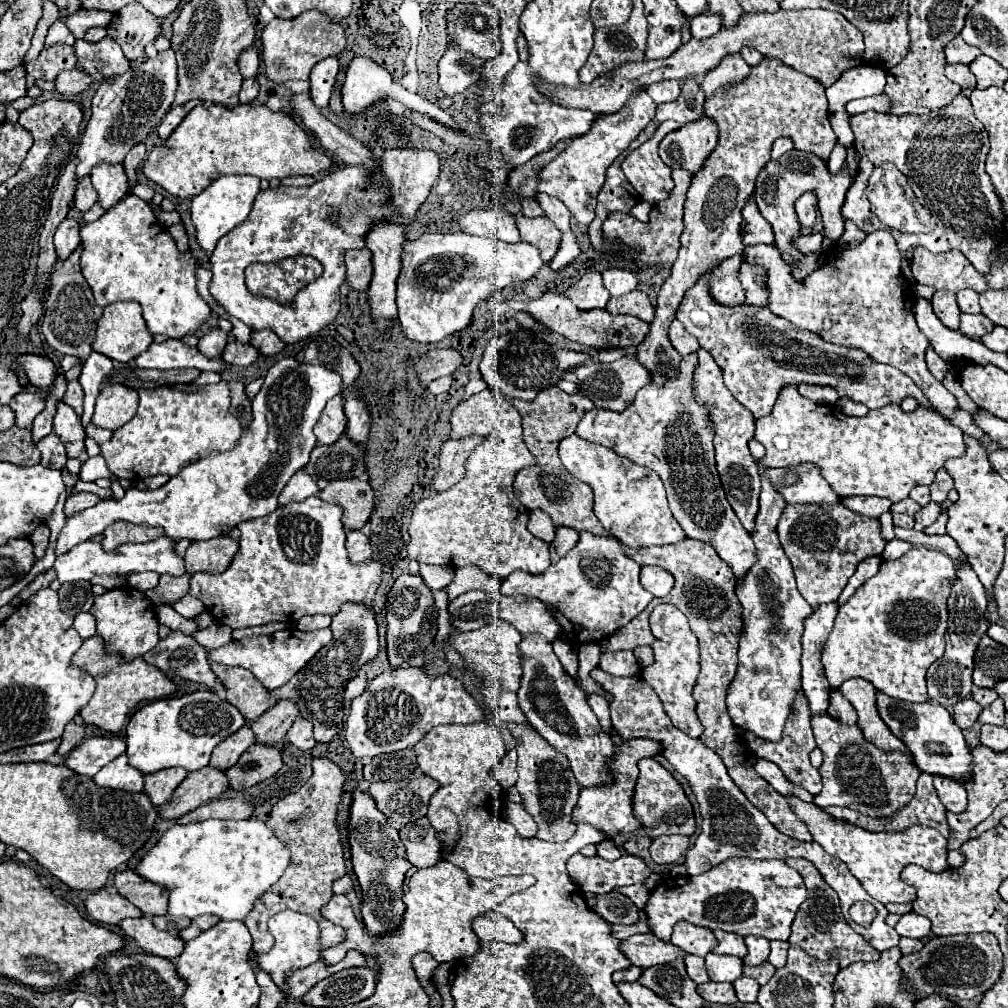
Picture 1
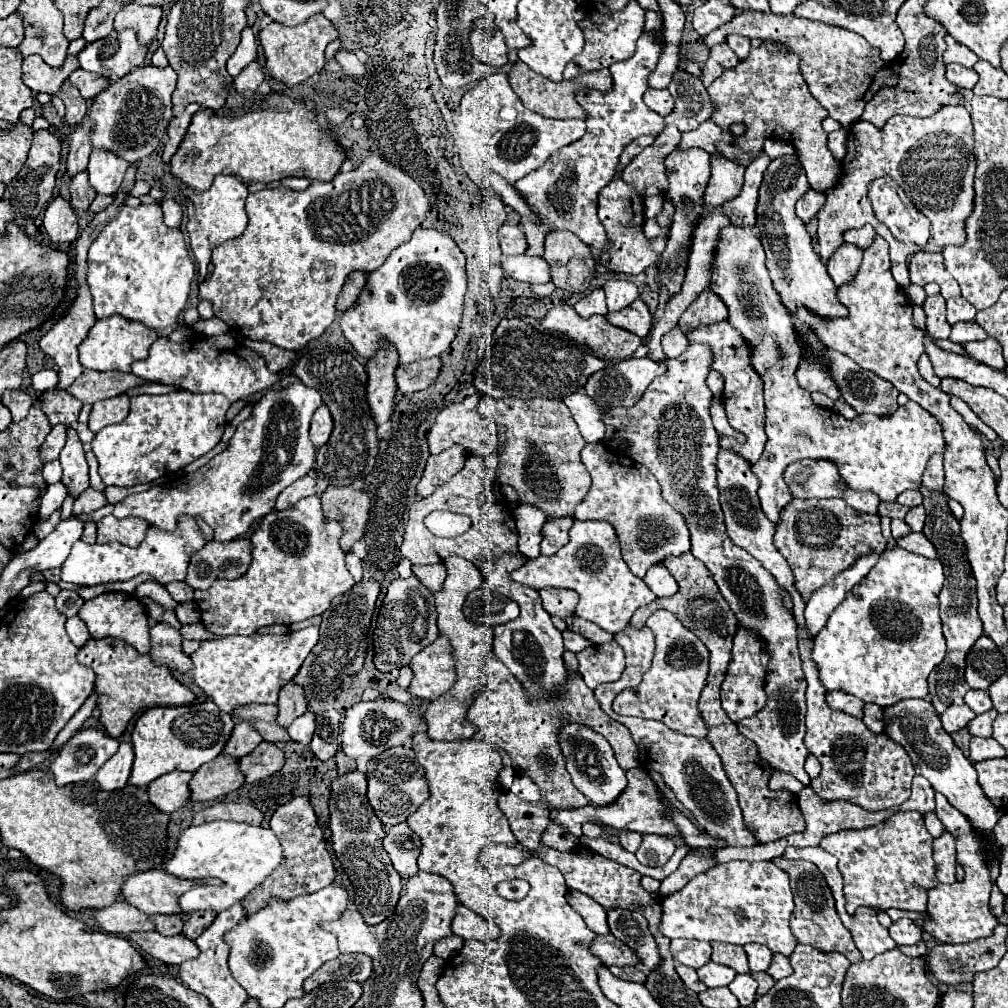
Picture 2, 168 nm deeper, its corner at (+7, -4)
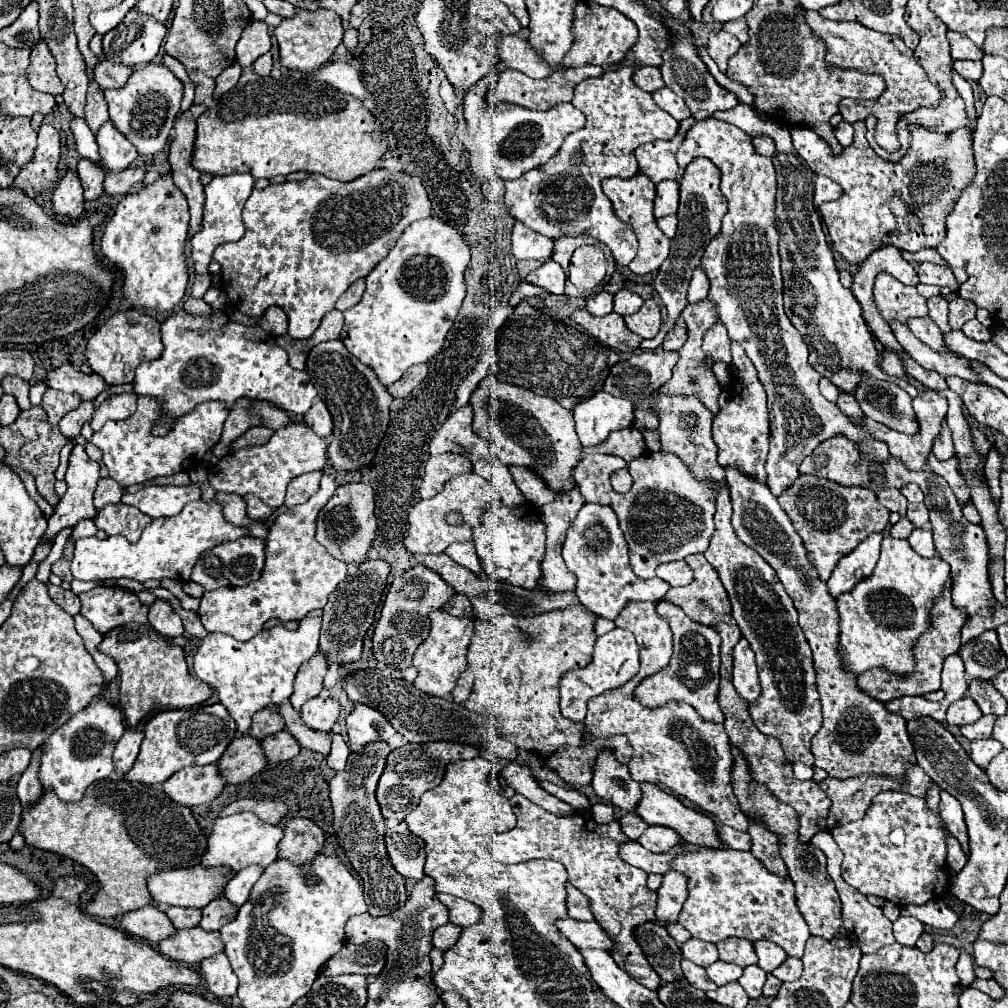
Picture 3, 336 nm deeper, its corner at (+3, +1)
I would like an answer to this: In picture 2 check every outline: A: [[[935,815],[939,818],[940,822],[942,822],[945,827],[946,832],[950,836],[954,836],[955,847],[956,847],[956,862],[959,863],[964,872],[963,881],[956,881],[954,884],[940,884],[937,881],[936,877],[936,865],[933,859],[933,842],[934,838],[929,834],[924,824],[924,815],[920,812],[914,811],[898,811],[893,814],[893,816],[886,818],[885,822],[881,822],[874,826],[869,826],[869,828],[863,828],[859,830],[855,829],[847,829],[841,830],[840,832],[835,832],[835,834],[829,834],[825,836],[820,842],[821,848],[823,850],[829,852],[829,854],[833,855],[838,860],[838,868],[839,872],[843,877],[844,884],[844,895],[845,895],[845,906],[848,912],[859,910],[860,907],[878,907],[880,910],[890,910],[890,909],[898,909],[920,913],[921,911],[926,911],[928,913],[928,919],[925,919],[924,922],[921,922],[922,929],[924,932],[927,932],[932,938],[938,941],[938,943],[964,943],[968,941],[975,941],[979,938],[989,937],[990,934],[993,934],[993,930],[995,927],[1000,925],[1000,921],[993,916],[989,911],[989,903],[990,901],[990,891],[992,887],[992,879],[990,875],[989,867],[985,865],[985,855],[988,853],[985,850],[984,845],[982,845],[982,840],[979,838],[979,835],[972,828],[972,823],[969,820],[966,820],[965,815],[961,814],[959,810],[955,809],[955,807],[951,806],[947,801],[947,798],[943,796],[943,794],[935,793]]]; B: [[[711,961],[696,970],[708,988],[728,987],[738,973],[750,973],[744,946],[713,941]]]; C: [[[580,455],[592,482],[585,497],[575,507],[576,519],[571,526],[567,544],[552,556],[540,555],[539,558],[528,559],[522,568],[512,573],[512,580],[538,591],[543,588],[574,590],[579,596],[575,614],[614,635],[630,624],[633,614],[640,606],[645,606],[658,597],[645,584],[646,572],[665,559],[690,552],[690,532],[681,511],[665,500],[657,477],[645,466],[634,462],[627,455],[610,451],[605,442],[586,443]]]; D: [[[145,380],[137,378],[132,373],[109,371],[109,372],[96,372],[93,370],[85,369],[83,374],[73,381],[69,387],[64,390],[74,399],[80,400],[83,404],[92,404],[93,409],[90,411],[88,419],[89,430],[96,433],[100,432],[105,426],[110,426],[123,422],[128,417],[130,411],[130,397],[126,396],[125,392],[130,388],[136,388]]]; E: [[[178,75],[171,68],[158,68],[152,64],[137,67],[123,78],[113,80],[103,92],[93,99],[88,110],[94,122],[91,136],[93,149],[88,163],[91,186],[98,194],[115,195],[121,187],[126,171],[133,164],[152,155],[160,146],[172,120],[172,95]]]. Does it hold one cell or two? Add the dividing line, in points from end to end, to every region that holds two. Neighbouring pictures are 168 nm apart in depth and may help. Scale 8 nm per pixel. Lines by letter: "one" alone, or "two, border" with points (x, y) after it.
A: two, border (939, 884), (927, 892), (926, 911)
B: two, border (711, 961), (731, 967), (737, 973)
C: two, border (576, 519), (607, 520), (615, 531), (621, 556), (626, 566), (633, 574), (643, 579)
D: two, border (124, 393), (100, 399), (92, 404)
E: two, border (93, 148), (101, 147), (108, 149), (132, 164)

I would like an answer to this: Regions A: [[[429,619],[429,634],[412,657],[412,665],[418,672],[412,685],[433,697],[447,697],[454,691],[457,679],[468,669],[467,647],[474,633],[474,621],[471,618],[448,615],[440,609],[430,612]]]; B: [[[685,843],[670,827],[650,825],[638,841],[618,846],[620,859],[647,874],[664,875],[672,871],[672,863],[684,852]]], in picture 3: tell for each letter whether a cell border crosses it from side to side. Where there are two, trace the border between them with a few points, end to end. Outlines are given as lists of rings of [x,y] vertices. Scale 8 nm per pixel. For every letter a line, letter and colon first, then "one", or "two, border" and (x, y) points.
A: one
B: two, border (637, 842), (653, 852), (664, 852), (681, 843)

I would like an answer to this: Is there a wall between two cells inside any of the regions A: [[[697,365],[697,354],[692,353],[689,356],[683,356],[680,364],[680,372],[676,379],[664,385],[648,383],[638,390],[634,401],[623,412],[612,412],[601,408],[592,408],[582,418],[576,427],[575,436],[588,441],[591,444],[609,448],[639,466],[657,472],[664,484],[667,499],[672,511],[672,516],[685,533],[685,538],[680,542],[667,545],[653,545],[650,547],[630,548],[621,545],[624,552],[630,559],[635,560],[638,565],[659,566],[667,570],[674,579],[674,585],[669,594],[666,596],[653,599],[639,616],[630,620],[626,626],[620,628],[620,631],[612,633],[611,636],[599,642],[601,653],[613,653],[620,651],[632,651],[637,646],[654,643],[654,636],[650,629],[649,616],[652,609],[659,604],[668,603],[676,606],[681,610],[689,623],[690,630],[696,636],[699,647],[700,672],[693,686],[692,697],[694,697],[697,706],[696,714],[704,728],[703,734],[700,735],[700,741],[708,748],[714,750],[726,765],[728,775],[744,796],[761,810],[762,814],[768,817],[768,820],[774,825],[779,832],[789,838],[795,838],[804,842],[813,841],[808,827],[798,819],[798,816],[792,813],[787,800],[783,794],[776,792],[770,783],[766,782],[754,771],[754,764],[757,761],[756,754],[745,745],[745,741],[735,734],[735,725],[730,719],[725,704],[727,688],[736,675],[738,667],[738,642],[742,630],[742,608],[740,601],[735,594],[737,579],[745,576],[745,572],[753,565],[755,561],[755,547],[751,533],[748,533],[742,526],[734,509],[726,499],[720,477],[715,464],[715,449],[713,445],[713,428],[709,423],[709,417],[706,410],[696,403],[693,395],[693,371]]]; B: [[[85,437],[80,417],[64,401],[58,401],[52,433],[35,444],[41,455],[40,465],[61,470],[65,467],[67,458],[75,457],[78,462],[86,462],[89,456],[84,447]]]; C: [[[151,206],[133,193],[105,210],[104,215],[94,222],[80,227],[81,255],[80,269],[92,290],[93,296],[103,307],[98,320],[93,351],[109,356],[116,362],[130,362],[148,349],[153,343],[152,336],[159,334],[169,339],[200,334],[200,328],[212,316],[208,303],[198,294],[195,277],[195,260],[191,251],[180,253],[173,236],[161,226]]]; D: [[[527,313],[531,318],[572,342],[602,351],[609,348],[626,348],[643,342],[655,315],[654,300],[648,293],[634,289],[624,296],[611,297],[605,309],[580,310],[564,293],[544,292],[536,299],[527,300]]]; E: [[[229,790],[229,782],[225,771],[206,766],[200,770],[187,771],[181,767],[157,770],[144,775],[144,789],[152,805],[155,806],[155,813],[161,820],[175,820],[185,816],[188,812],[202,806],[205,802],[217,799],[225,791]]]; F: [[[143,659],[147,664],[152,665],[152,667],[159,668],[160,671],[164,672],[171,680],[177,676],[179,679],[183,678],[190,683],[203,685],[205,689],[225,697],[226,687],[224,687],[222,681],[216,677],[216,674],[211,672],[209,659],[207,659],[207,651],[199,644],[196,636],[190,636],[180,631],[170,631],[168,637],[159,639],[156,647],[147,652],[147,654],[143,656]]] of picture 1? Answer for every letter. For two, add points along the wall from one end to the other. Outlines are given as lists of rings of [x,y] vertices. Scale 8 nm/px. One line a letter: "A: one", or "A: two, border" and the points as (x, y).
A: two, border (685, 537), (707, 541), (737, 578)
B: two, border (52, 433), (63, 443), (67, 457)
C: two, border (103, 307), (113, 300), (135, 301), (140, 307), (146, 327), (153, 334)
D: two, border (604, 309), (613, 314), (628, 313), (636, 315), (649, 323)
E: two, border (188, 771), (167, 800), (155, 806)
F: one

